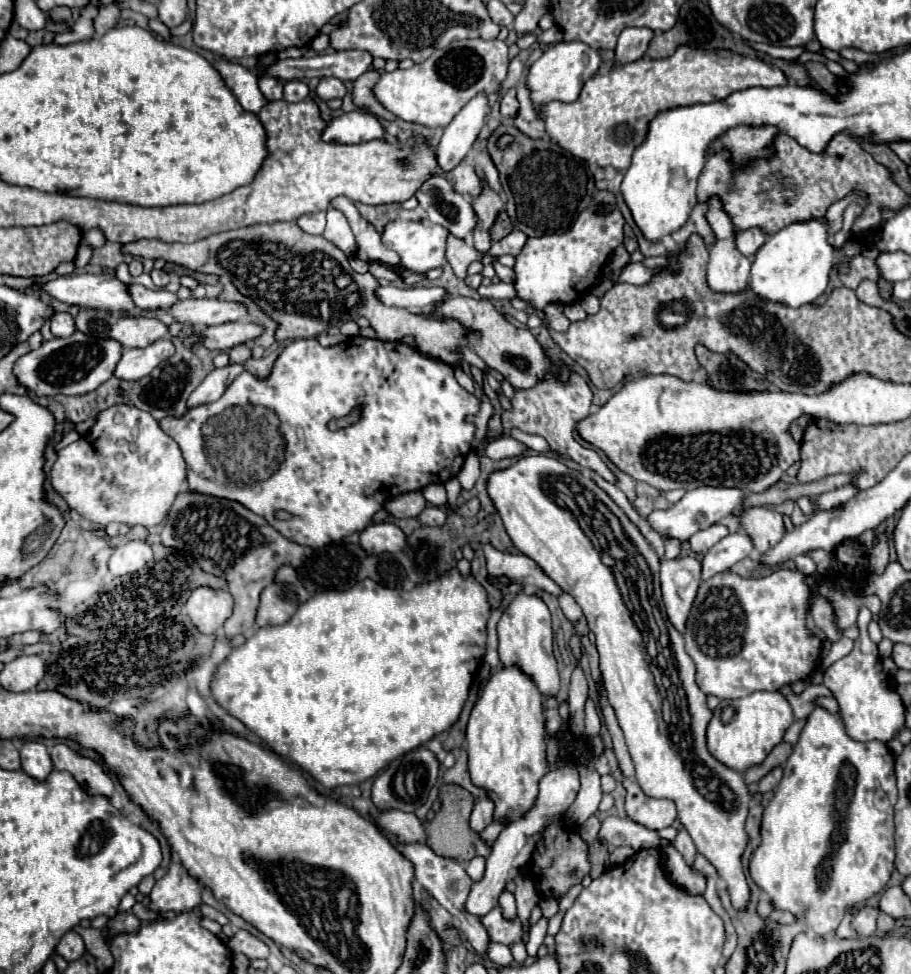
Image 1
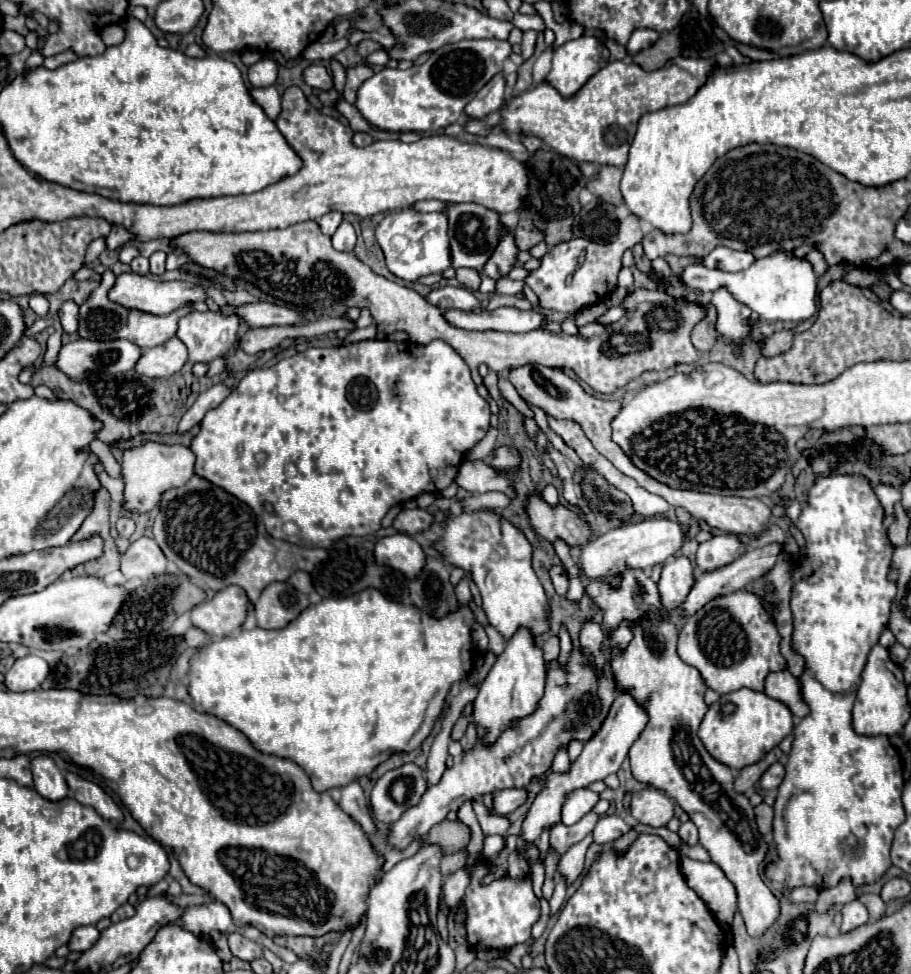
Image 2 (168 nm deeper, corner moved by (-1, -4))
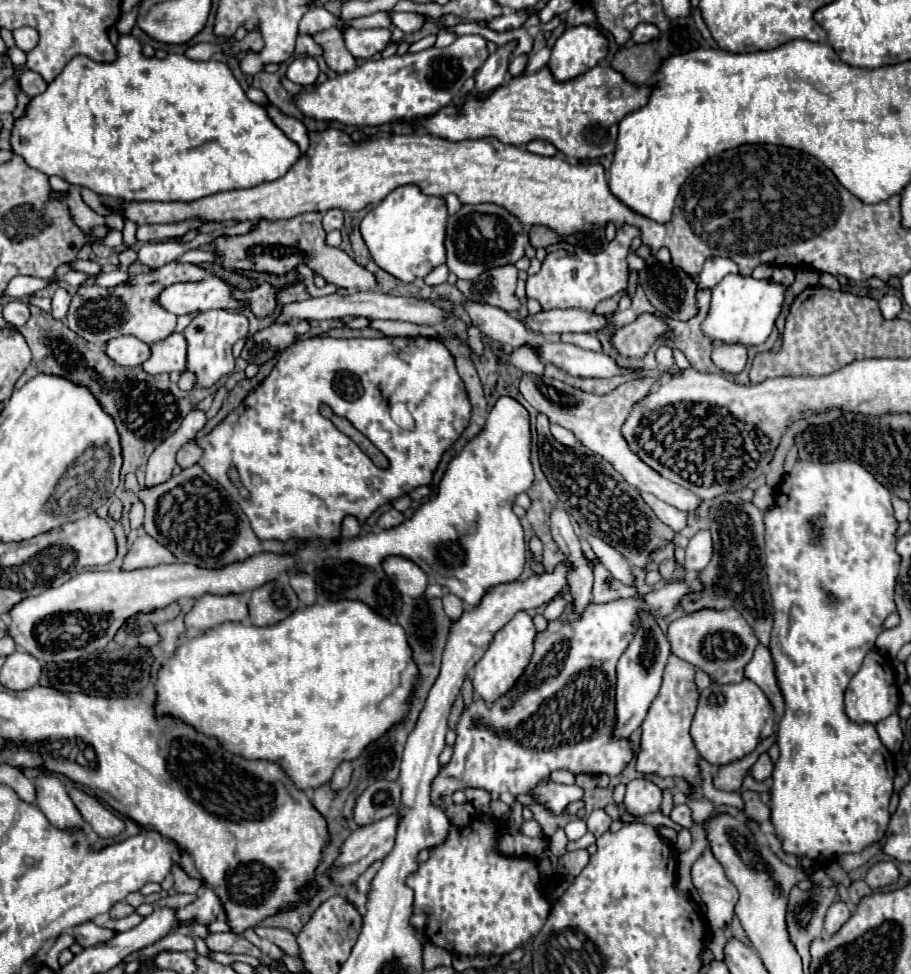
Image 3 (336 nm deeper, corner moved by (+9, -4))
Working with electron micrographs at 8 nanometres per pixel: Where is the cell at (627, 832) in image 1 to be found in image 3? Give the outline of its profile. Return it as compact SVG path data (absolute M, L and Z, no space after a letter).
M594 810L594 812L586 818L586 824L588 824L588 830L590 830L596 838L600 838L600 836L610 828L612 818L610 818L604 810Z

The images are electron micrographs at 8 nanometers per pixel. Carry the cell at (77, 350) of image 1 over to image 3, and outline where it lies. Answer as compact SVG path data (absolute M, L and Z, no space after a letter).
M118 336L104 344L104 352L118 366L140 366L150 356L150 346L138 338Z

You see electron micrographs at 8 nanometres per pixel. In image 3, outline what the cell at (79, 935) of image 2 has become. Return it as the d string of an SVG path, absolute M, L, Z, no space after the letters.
M84 922L84 924L78 924L78 926L72 928L72 936L74 936L74 942L78 946L90 948L90 946L96 946L96 944L102 944L102 942L110 940L114 936L114 932L106 930L106 928L100 928L94 922Z

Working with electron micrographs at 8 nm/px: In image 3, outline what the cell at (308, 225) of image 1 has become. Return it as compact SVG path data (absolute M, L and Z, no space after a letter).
M328 210L328 212L324 212L322 226L324 226L326 232L332 232L332 230L336 230L336 228L342 228L342 222L344 222L342 210Z

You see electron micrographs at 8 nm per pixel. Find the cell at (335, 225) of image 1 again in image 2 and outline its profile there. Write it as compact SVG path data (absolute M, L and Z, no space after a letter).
M342 222L340 228L336 230L336 234L332 236L332 244L336 250L342 250L342 252L354 252L354 244L356 244L356 232L354 232L354 226L350 222Z

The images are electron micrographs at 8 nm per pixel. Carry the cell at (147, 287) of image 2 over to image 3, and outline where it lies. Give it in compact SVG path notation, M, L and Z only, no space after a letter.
M206 274L204 280L200 282L180 282L180 284L172 284L166 286L156 302L180 316L180 314L194 314L200 310L212 310L212 308L238 308L238 306L246 306L246 302L238 302L230 296L232 288L220 280L218 276Z

